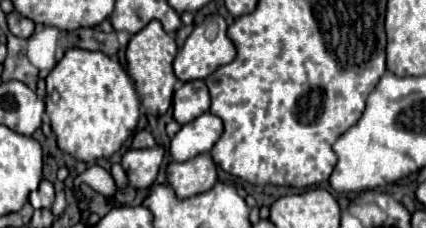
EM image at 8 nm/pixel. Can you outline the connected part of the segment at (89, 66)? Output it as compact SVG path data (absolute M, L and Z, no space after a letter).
M81 48L65 52L47 76L45 104L57 146L81 162L113 156L133 136L139 122L139 96L123 66L101 52Z

